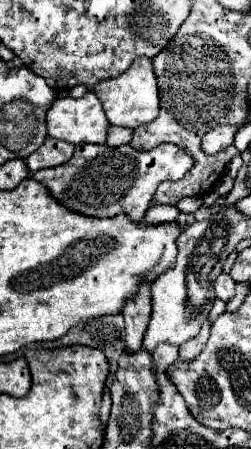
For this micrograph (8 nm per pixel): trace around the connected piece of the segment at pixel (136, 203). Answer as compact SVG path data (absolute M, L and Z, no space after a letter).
M170 143L160 145L148 153L140 153L130 145L78 145L72 161L58 165L56 169L40 169L30 173L30 177L40 181L60 205L74 213L100 219L124 213L130 217L130 221L142 221L158 183L166 179L178 181L190 167L192 159L188 153Z

